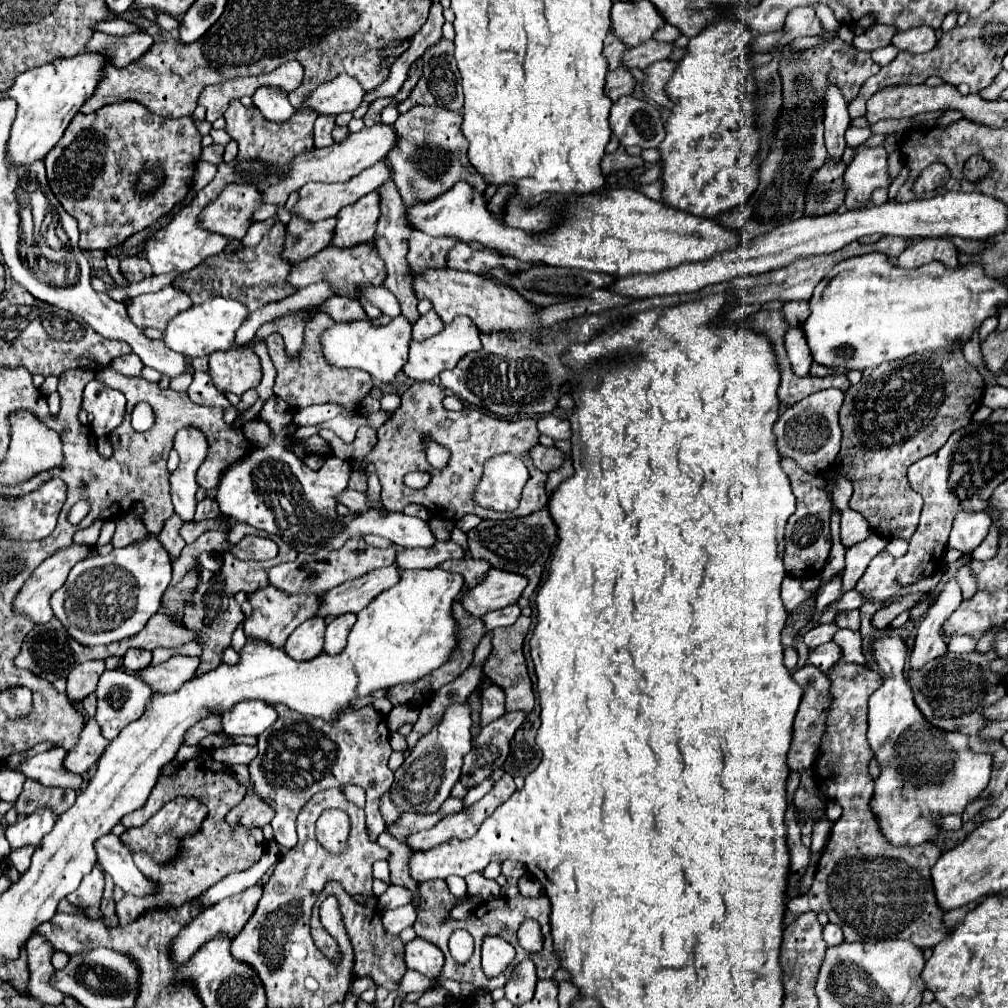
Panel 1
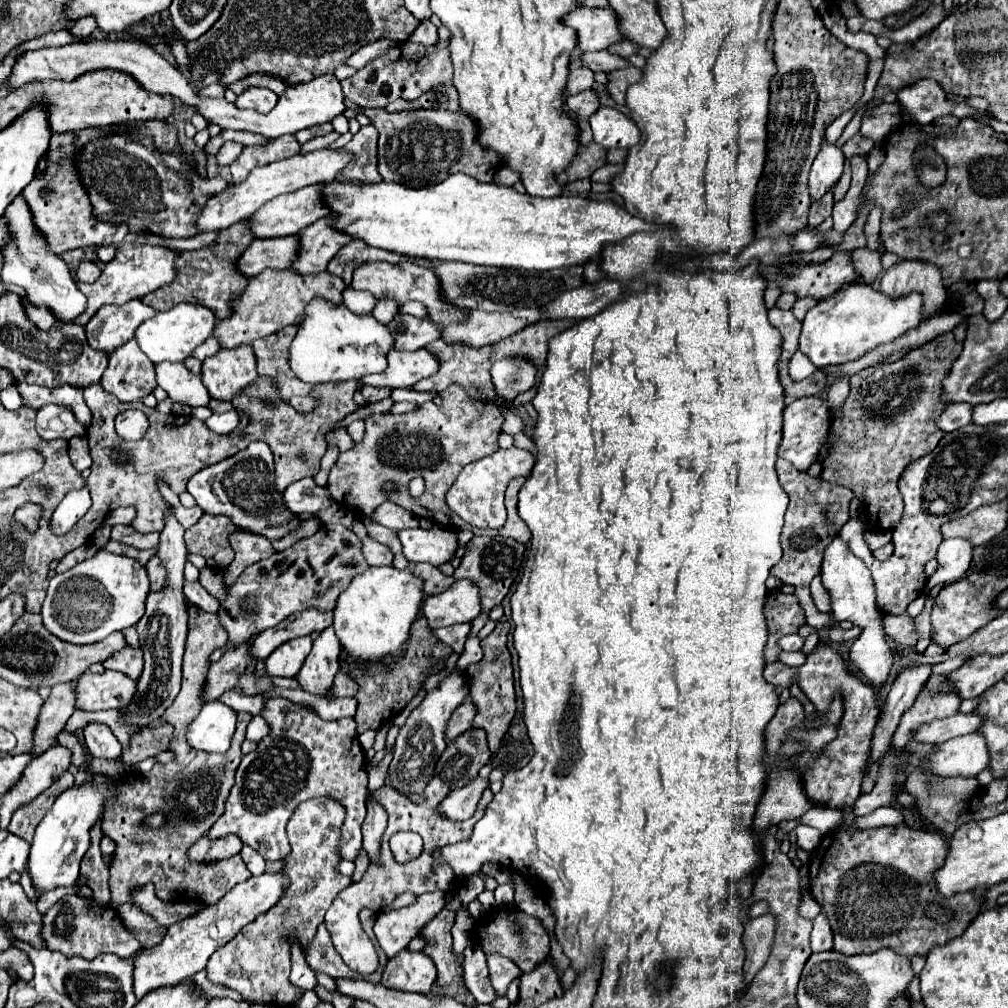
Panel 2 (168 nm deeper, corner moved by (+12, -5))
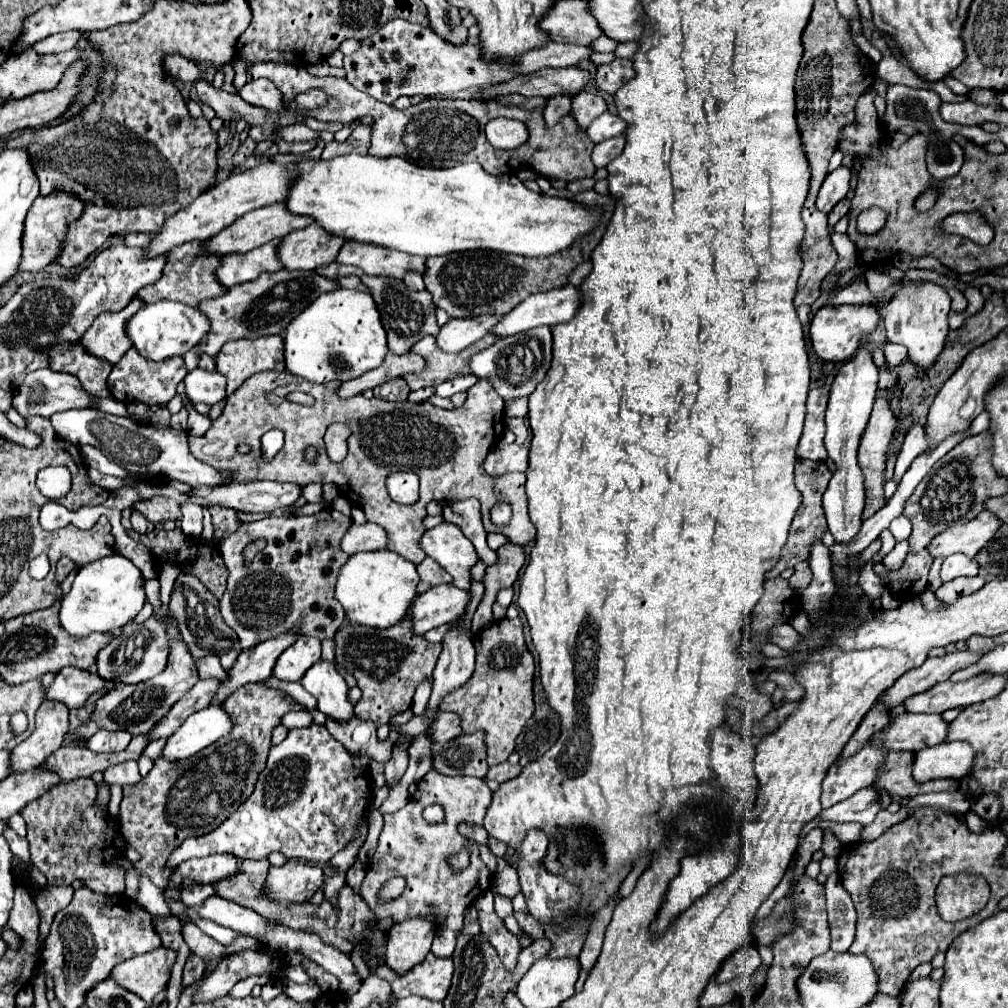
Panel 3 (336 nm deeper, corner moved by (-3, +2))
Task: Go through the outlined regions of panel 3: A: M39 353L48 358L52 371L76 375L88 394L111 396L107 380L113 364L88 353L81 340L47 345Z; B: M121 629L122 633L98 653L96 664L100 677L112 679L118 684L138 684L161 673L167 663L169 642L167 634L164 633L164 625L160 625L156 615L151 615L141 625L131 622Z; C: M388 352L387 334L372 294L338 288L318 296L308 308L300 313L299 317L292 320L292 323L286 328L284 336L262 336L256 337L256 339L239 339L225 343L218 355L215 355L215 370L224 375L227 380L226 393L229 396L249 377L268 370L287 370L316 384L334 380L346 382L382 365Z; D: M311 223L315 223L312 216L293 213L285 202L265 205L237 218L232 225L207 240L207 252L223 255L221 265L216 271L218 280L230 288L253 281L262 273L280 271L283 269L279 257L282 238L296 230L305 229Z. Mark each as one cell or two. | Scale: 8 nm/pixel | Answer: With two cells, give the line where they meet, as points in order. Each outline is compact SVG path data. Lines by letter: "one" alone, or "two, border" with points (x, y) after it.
A: one
B: one
C: two, border (283, 336), (283, 354), (286, 369)
D: two, border (281, 238), (273, 238), (245, 252), (232, 252), (223, 256)

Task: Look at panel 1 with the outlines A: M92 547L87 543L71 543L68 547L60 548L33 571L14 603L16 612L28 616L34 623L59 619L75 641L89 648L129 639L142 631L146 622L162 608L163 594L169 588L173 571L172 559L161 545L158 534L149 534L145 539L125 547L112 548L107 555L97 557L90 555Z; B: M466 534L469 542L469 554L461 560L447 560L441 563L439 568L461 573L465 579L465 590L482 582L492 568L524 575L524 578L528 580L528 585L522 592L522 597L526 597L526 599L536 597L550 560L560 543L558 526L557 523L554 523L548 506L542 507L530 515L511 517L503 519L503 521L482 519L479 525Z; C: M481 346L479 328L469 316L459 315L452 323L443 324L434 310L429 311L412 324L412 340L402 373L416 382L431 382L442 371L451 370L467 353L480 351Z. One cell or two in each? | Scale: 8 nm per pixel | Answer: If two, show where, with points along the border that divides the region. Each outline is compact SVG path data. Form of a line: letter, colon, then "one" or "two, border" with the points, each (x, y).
A: two, border (90, 555), (79, 560), (70, 569), (64, 584), (50, 596), (49, 604), (55, 617)
B: two, border (469, 554), (474, 558), (483, 558), (491, 568)
C: two, border (444, 324), (436, 333), (422, 340), (412, 340)

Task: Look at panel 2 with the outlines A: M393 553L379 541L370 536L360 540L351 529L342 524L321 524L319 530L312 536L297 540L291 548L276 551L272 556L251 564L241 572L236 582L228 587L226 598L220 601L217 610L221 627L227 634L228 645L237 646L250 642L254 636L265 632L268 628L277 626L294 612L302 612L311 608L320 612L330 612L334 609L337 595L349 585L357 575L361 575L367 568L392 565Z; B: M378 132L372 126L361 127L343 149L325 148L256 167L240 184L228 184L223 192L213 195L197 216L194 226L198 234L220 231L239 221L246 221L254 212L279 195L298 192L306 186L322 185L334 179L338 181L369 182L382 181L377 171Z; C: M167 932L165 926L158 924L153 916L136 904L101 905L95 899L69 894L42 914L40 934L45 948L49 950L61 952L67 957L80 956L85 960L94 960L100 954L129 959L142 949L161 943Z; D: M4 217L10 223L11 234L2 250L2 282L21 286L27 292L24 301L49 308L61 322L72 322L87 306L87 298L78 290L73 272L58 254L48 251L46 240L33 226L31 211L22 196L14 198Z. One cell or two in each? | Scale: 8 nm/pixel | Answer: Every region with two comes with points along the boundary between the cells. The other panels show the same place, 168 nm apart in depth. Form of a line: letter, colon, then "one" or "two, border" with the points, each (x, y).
A: two, border (361, 540), (361, 553), (364, 560), (370, 566)
B: two, border (341, 149), (348, 151), (352, 157), (337, 173), (337, 177)
C: two, border (112, 905), (125, 926), (137, 940), (141, 949)
D: one

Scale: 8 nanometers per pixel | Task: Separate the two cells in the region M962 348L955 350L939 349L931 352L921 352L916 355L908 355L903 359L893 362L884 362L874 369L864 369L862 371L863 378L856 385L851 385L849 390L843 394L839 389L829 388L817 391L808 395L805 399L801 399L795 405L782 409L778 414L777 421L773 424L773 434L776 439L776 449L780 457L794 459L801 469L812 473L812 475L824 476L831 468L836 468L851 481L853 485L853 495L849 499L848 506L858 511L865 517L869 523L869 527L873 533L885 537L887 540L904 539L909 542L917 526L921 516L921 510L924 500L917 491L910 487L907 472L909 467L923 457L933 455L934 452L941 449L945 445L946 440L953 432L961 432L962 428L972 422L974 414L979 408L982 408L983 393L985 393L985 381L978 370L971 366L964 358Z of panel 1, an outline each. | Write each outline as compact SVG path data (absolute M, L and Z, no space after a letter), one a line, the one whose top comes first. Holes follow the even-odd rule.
M961 349L921 352L898 361L881 363L874 369L864 369L861 381L844 393L844 403L838 416L842 440L834 468L853 485L849 508L862 514L872 532L887 540L904 539L909 542L919 526L924 500L910 487L909 467L941 449L949 436L953 432L961 432L972 422L976 411L982 408L985 381L978 370L965 360Z
M829 388L812 393L795 405L782 409L773 424L776 449L780 457L794 459L801 469L812 475L824 476L831 471L842 440L838 417L842 403L844 403L843 392Z

